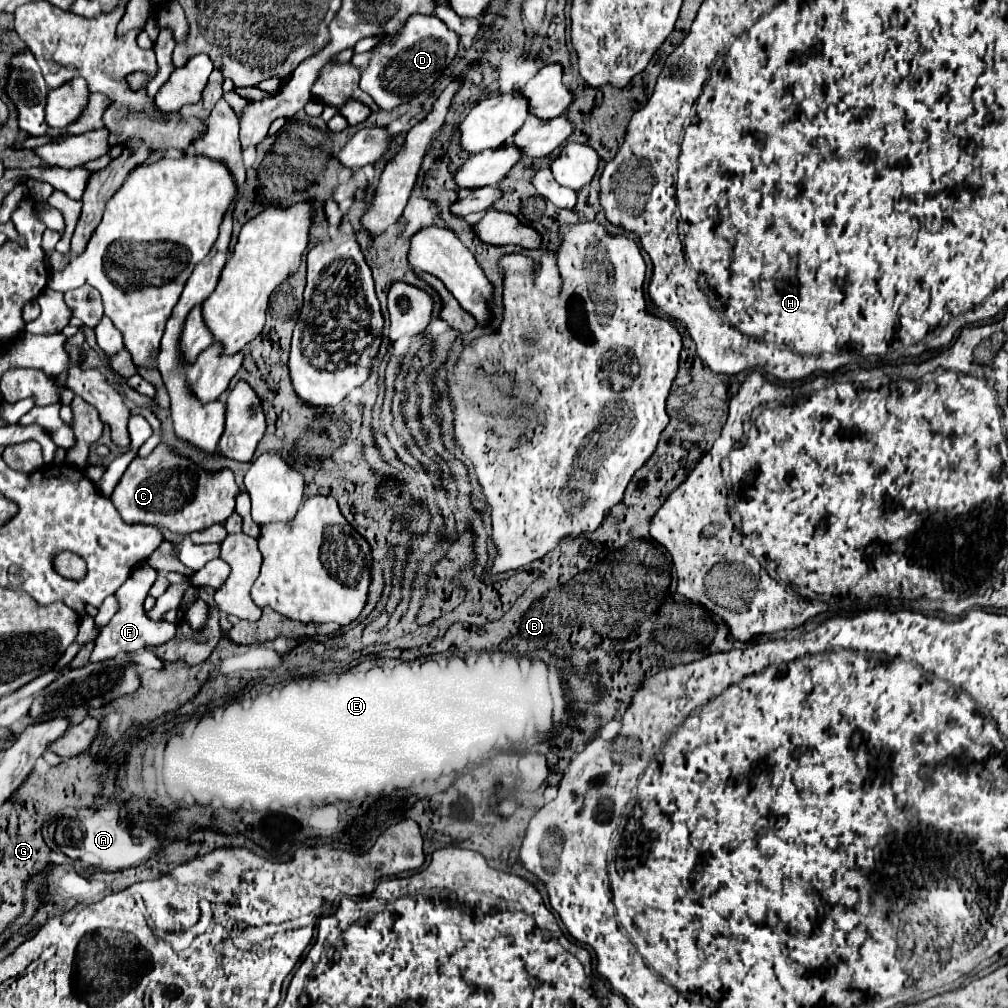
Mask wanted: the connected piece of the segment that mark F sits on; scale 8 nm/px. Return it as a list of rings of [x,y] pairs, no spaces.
[[[143,565],[131,573],[131,579],[127,579],[127,583],[123,583],[123,587],[119,587],[117,599],[121,603],[121,609],[109,621],[109,625],[105,625],[101,629],[101,635],[95,641],[95,649],[93,649],[89,661],[111,659],[111,657],[117,657],[119,653],[143,653],[149,647],[159,647],[159,645],[175,639],[177,623],[155,623],[155,621],[147,619],[147,615],[145,615],[143,601],[149,593],[149,587],[155,583],[155,579],[157,579],[157,571],[149,565]]]

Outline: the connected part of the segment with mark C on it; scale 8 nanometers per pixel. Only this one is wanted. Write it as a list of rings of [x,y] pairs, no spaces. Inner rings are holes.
[[[161,443],[151,455],[135,457],[115,487],[111,501],[121,519],[129,525],[161,525],[171,533],[191,533],[205,529],[213,523],[225,523],[235,509],[235,495],[239,487],[231,469],[219,469],[215,473],[205,471],[193,459],[179,455],[171,445]],[[195,473],[195,485],[193,485]]]

